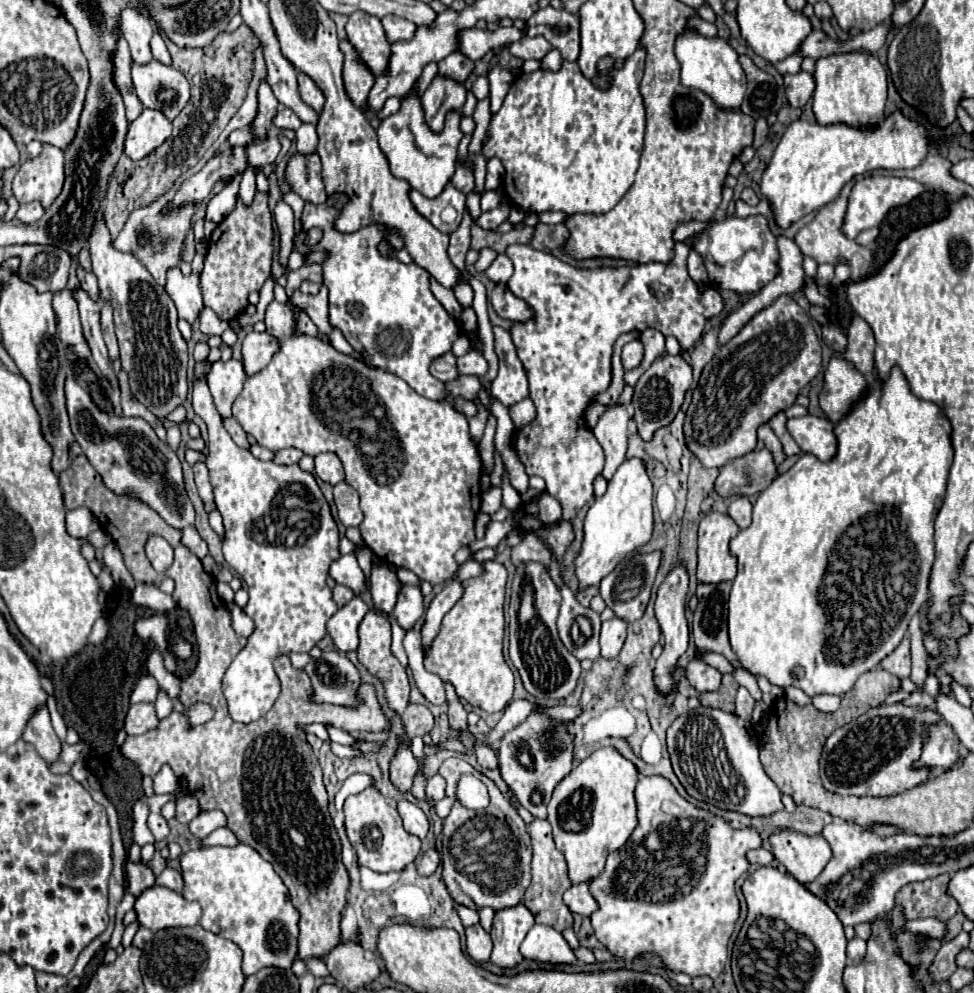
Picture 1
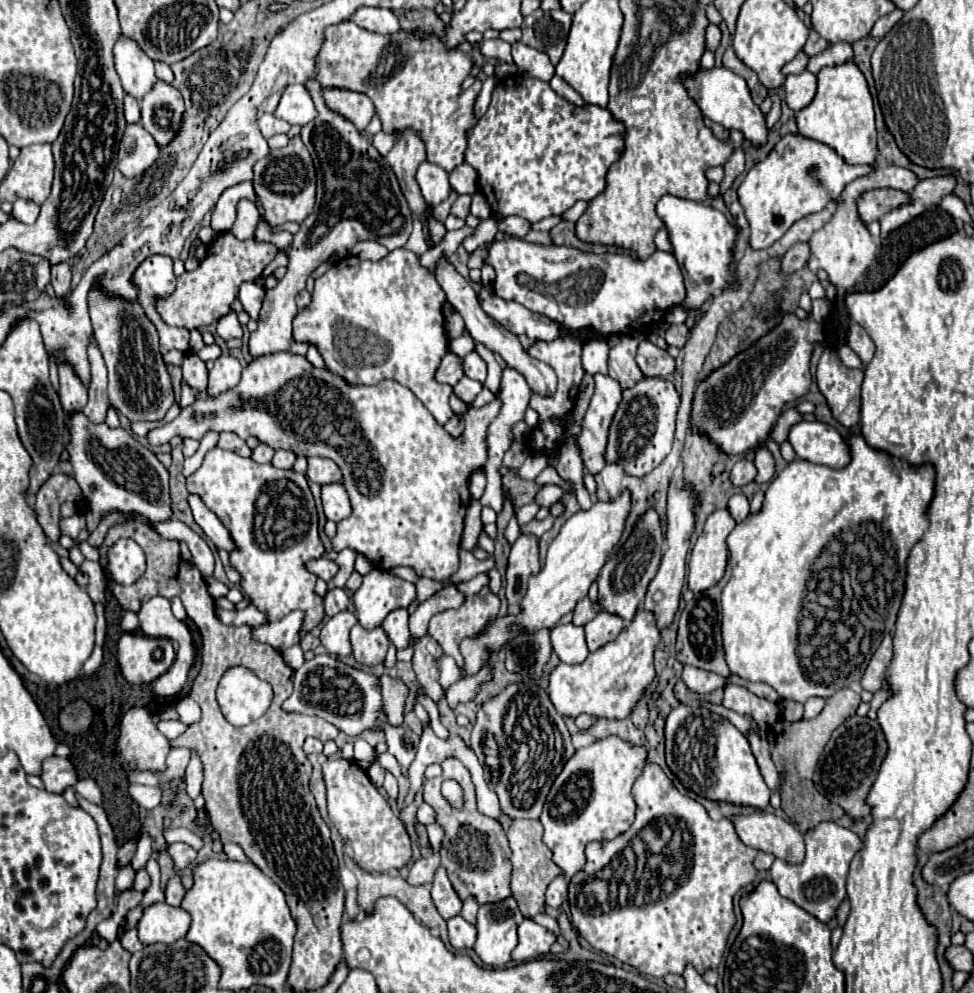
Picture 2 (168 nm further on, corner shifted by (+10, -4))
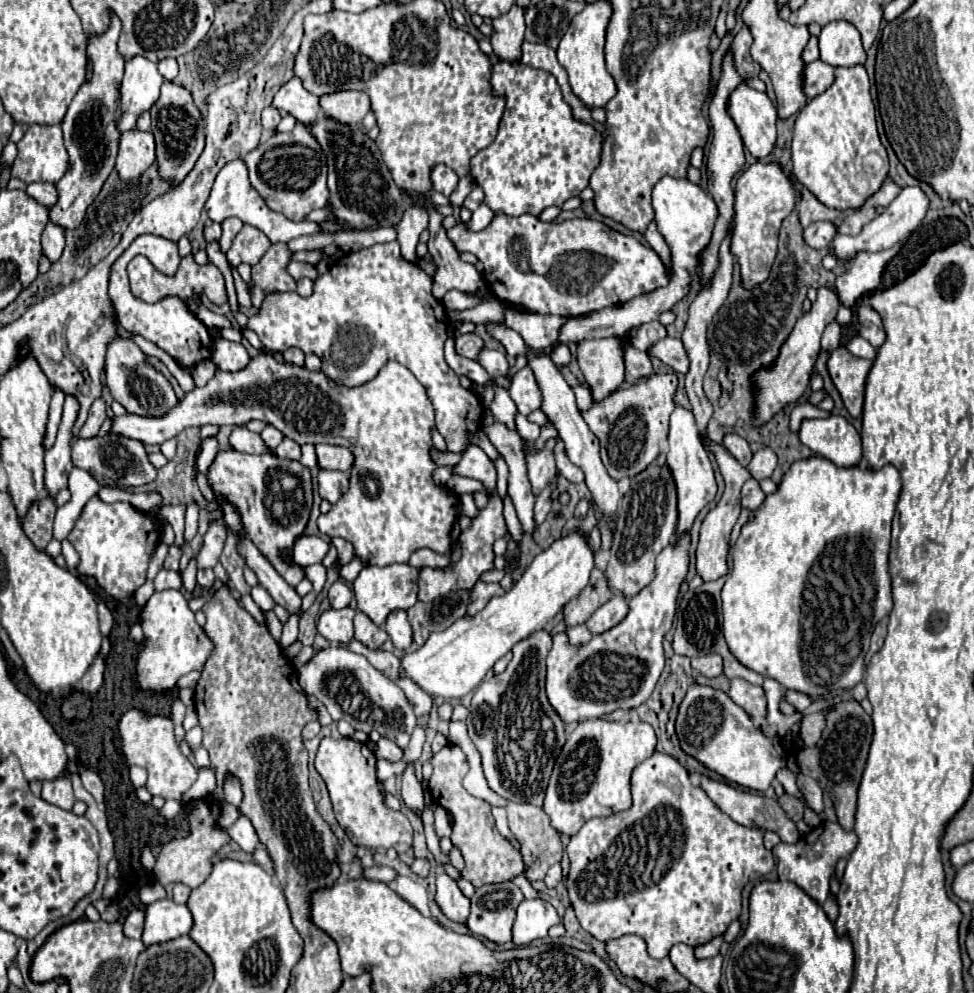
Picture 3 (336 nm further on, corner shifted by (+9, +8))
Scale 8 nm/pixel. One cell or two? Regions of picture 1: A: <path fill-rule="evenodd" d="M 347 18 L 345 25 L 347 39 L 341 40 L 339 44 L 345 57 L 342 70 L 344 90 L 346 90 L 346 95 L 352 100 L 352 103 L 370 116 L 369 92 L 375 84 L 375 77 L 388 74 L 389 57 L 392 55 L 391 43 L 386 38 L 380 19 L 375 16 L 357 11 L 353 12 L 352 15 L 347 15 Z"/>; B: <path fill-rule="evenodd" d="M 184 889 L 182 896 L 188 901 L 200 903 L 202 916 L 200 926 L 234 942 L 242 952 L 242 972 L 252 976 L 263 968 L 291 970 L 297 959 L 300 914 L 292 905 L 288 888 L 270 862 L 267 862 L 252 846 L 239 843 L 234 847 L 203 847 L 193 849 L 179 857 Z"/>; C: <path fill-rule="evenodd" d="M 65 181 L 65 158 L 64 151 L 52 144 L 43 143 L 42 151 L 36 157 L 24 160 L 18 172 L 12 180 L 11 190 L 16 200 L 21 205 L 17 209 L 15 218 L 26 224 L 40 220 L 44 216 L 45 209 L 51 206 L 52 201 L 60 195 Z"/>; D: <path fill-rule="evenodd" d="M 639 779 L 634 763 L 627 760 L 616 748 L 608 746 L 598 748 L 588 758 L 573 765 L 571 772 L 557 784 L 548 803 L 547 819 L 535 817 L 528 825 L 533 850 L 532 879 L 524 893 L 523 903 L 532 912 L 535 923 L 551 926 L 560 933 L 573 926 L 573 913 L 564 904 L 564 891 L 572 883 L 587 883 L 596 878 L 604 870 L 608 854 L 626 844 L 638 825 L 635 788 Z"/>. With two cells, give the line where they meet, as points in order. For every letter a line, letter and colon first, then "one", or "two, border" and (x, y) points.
A: two, border (347, 39), (357, 54), (357, 58), (375, 76)
B: one
C: two, border (20, 204), (37, 199), (45, 208)
D: two, border (547, 818), (552, 828), (554, 845), (565, 859), (566, 871), (569, 879), (573, 882)

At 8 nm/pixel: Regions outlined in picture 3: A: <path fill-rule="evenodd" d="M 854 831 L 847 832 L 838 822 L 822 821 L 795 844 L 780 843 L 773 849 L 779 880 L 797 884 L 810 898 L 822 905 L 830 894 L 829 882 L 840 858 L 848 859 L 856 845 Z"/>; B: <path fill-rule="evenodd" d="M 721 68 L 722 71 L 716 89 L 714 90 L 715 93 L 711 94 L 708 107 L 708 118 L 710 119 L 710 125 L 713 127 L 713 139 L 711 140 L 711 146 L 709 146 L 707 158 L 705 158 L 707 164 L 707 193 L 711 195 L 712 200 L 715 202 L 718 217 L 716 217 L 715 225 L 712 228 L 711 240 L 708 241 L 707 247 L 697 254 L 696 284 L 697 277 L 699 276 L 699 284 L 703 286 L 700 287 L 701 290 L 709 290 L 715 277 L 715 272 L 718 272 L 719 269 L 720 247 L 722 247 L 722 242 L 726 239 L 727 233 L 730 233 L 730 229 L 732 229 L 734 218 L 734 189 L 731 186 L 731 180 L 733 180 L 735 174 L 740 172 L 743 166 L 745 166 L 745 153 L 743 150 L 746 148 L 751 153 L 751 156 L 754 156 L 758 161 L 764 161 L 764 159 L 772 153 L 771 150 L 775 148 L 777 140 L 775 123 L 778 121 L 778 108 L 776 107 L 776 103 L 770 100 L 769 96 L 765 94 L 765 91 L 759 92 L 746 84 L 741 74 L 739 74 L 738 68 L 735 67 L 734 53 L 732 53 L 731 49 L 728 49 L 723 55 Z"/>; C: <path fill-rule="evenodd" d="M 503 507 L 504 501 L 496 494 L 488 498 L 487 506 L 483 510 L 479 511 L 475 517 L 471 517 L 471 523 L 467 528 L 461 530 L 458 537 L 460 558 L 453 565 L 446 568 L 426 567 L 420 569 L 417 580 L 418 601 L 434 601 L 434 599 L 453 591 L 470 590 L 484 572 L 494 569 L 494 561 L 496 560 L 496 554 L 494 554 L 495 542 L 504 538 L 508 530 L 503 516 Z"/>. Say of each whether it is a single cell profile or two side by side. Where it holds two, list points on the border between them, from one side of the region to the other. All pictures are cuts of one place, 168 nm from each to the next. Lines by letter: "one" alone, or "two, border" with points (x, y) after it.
A: one
B: two, border (744, 82), (730, 95), (729, 107), (727, 109), (738, 130), (744, 148)
C: one

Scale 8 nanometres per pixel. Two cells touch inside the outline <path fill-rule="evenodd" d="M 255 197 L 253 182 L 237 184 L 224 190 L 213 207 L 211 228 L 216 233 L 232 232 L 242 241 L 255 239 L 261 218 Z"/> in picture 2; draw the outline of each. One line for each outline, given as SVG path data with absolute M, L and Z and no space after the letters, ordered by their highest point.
M253 182L237 184L224 190L213 207L211 228L216 233L230 231L236 220L237 203L241 198L248 198L251 202L255 202L255 197Z
M241 198L236 206L236 220L229 232L234 233L234 236L242 241L255 239L260 218L255 202L251 202L248 198Z

